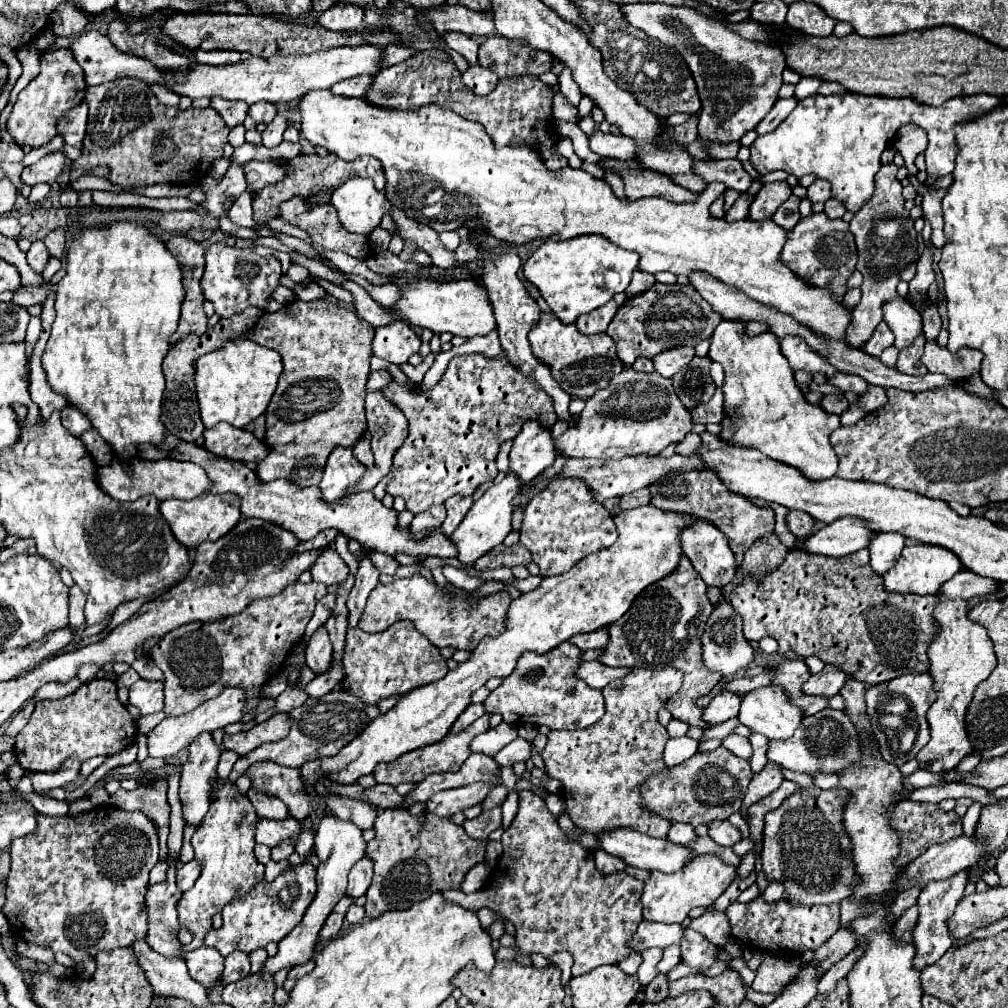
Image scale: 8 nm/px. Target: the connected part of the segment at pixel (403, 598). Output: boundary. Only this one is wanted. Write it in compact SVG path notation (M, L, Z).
M412 575L404 579L394 579L392 583L378 583L368 595L366 609L360 617L358 627L366 633L382 633L396 621L412 621L416 629L438 649L454 647L472 651L478 641L486 635L498 635L504 631L504 619L512 597L506 591L496 591L488 597L480 597L474 603L470 601L472 593L462 589L448 589L444 585L436 585L432 579L422 575Z

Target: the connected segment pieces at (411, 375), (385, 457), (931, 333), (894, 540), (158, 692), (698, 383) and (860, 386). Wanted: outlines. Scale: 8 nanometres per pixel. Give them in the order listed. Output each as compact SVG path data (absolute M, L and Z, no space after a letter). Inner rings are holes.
M430 353L427 357L423 359L423 362L418 366L412 366L409 363L404 363L399 366L401 371L406 374L406 376L410 379L411 382L415 384L421 383L424 378L425 373L432 366L434 360L436 358L436 354Z
M374 391L374 393L368 393L366 395L366 423L368 423L368 429L372 433L372 451L374 451L374 467L372 469L366 469L366 473L362 475L362 479L348 487L346 495L354 495L354 493L360 493L360 491L372 491L390 471L390 465L392 465L392 457L396 453L396 449L402 445L404 441L404 435L408 431L408 423L406 423L406 417L402 415L402 411L396 411L396 407L392 407L384 395L380 395L380 391Z
M928 303L928 307L922 311L922 319L924 319L924 337L926 341L936 341L940 329L942 329L942 319L938 315L938 309Z
M876 533L868 545L872 569L878 575L888 571L888 567L892 567L892 563L896 563L896 559L900 557L904 545L906 537L900 533Z
M140 679L130 687L130 703L140 709L142 715L162 711L164 703L164 683Z
M694 357L682 371L672 377L672 387L686 409L692 409L696 403L712 397L714 385L708 375L710 363L712 361L708 357Z
M834 373L834 375L830 375L830 377L826 377L826 381L830 383L830 385L834 385L836 389L840 389L842 393L846 393L846 391L852 391L852 393L864 393L866 391L866 387L868 387L868 383L864 383L864 379L860 379L858 375L844 375L844 373Z

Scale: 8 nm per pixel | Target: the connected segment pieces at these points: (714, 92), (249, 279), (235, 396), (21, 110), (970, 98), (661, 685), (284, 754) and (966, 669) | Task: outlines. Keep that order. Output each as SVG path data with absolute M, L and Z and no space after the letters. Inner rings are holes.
M620 3L618 7L632 27L674 47L684 57L702 101L698 133L706 145L740 141L772 109L782 87L782 71L786 69L784 55L778 47L742 39L724 23L702 15L694 7L664 3Z
M212 243L206 251L206 267L200 279L204 299L214 305L218 317L232 317L246 307L262 307L262 311L276 311L282 307L278 301L270 301L270 293L278 287L280 261L276 257L260 257L252 249L236 249L224 243Z
M234 339L224 343L224 347L198 357L194 369L194 387L204 427L226 421L240 429L260 417L270 403L282 373L282 359L276 351L260 347L258 343Z
M50 49L40 57L40 73L28 83L24 91L20 91L12 113L8 115L6 129L18 145L28 147L42 147L56 135L56 119L82 103L86 93L84 75L76 59L72 59L72 51L68 49Z
M838 93L838 95L810 95L806 99L802 99L796 109L780 123L780 127L764 137L758 137L752 143L752 157L750 163L758 173L770 173L770 171L786 171L790 175L794 175L796 179L812 173L818 179L826 179L832 185L832 197L840 199L840 203L846 205L846 211L856 213L860 207L864 207L868 203L868 199L874 193L874 175L878 173L878 169L882 167L880 163L880 155L884 151L884 147L888 143L892 143L896 131L906 125L906 123L914 123L918 127L922 127L928 133L928 149L926 149L926 167L928 167L928 175L934 175L936 179L942 175L948 175L954 171L956 167L956 153L958 153L958 145L956 145L956 135L954 135L954 125L964 123L964 121L972 121L976 117L986 115L988 111L996 109L1000 105L1000 99L996 99L994 95L986 95L986 93L978 93L978 95L966 95L966 97L956 97L946 101L940 107L930 107L930 105L920 105L912 99L890 99L890 97L866 97L866 95L858 95L858 93Z
M634 667L628 675L608 683L602 689L602 695L606 701L606 713L598 723L594 723L588 729L580 729L580 731L550 731L548 733L548 743L546 743L544 751L540 753L544 759L544 765L546 765L544 771L548 777L558 779L562 783L564 811L570 815L570 819L574 821L576 827L580 827L588 833L594 833L594 835L616 829L616 827L632 827L650 837L668 835L668 829L672 823L644 807L644 803L640 799L640 785L650 775L664 773L668 769L664 765L662 753L664 753L664 745L670 737L666 733L666 727L658 723L656 715L664 707L664 701L668 699L668 695L672 695L680 689L680 679L682 679L680 671L676 671L672 667L666 667L660 671Z
M330 691L324 697L308 697L304 705L292 709L288 713L292 725L290 725L290 733L286 739L282 739L280 743L266 743L264 747L258 747L256 751L238 757L238 761L232 767L228 780L235 783L236 779L248 771L248 767L252 763L262 763L262 761L272 761L278 763L282 767L294 767L300 769L306 761L314 761L314 759L322 759L328 755L336 755L344 745L350 743L350 739L354 739L372 719L376 719L378 707L366 707L364 703L360 703L354 695L348 695L346 691Z
M940 595L940 603L934 609L934 621L938 623L938 633L928 651L930 657L928 673L934 679L936 701L926 713L930 725L930 741L916 755L916 759L920 761L920 769L932 773L942 773L956 767L966 755L974 751L966 733L964 717L972 703L978 683L988 679L988 675L996 667L996 657L994 657L990 637L984 627L968 619L968 611L970 611L968 601L948 599L942 595Z

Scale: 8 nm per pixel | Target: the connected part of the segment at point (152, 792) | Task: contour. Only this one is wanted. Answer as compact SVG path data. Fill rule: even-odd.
M156 781L146 787L138 787L134 791L120 789L110 797L110 805L126 811L140 809L144 815L152 817L158 825L159 859L163 860L167 853L168 817L170 817L170 805L166 799L166 781Z

